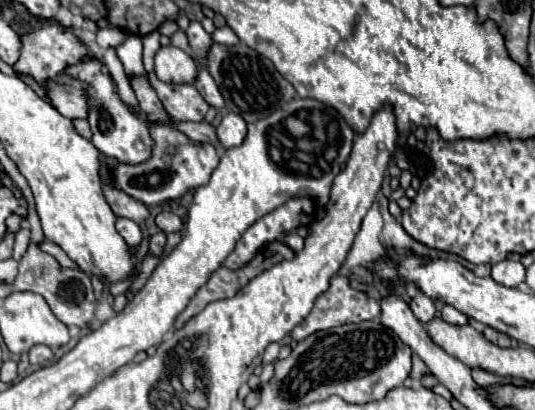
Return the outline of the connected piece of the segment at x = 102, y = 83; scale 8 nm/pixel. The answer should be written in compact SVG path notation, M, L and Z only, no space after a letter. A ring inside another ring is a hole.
M92 57L78 65L68 65L64 69L64 73L68 73L72 79L82 83L82 91L84 91L84 97L88 99L88 107L90 107L88 121L90 121L90 127L94 133L94 137L92 137L94 147L108 157L120 159L122 163L142 163L144 159L148 159L148 155L152 151L152 139L150 139L148 127L140 119L136 119L130 113L130 109L124 105L110 73L104 71L104 63L98 57ZM138 139L144 143L142 149L136 147Z

